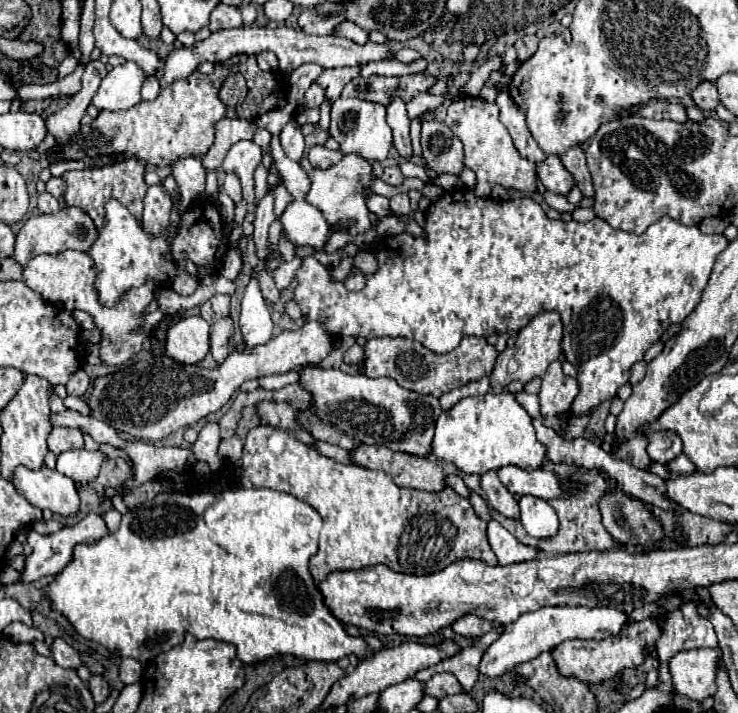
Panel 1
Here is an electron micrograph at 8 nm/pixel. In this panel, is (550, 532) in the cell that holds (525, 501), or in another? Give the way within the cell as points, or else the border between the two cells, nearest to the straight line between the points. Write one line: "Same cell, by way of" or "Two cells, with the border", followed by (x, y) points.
Same cell, by way of (528, 514)

